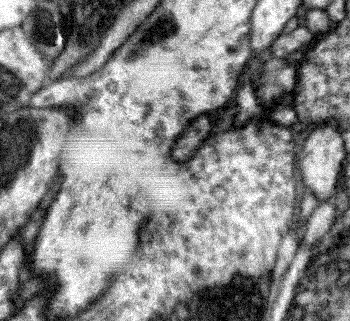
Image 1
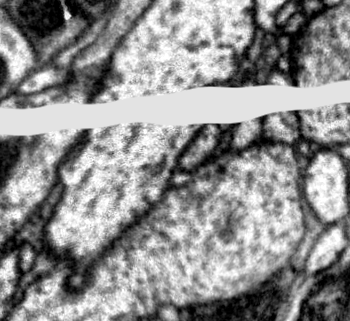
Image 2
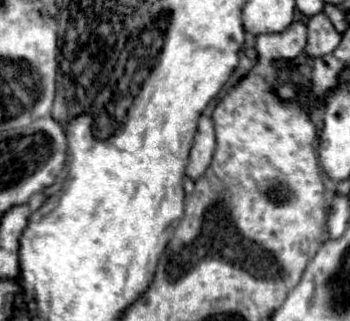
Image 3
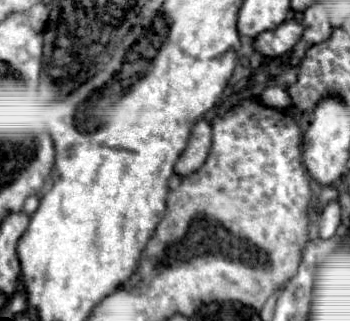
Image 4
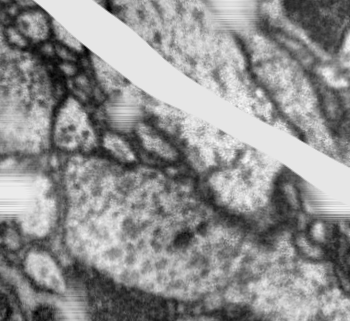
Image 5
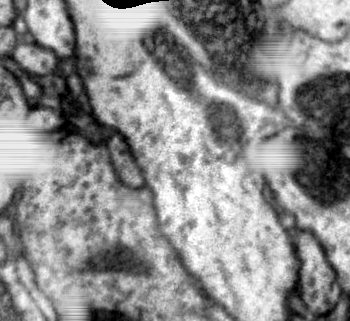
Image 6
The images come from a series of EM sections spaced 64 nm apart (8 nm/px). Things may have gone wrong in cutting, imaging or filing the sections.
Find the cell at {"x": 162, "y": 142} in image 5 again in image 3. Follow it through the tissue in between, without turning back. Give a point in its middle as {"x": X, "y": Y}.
{"x": 205, "y": 142}

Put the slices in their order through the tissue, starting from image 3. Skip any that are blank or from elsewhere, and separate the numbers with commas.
3, 4, 6, 1, 2, 5

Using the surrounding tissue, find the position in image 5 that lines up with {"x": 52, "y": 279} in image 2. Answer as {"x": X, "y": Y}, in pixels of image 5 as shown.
{"x": 310, "y": 271}

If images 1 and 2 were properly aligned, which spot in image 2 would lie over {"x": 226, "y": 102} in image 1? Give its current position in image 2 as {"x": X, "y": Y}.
{"x": 229, "y": 78}

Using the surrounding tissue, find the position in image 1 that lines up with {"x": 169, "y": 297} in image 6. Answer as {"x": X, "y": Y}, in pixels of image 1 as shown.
{"x": 159, "y": 282}

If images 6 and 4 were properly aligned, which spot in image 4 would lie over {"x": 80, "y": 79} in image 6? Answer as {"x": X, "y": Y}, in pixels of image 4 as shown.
{"x": 238, "y": 61}

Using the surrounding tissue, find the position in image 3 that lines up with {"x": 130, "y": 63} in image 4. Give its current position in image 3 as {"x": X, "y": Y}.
{"x": 137, "y": 52}

